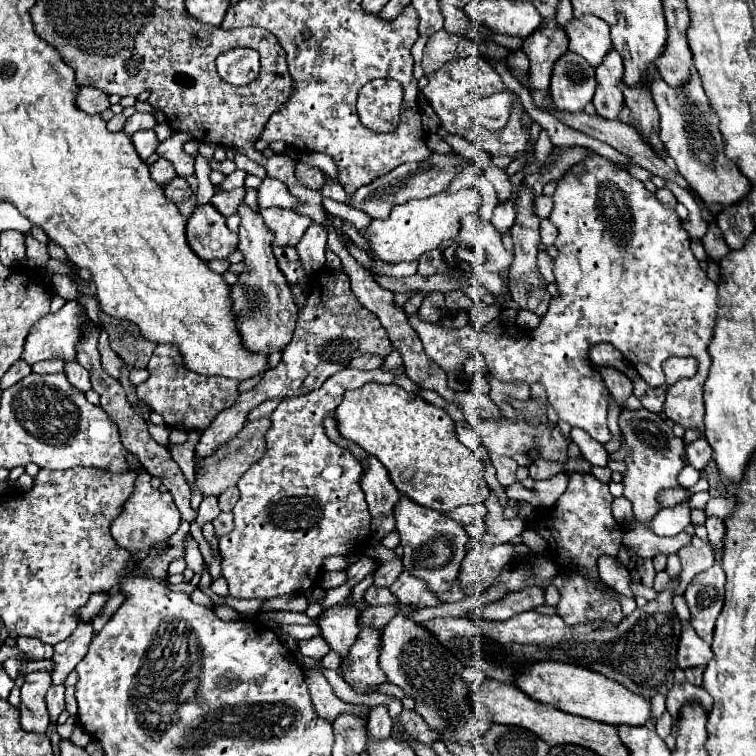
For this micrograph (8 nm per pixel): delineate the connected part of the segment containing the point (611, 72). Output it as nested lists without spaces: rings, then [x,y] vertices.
[[[612,48],[608,52],[606,60],[602,60],[602,64],[596,68],[596,84],[598,84],[598,88],[596,88],[592,104],[596,106],[596,112],[602,118],[608,118],[608,120],[618,118],[618,112],[620,112],[622,104],[624,104],[622,90],[620,90],[622,76],[624,76],[622,58]]]

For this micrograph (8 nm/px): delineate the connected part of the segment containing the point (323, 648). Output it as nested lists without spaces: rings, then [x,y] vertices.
[[[322,636],[310,638],[310,640],[302,640],[298,644],[298,654],[306,656],[306,658],[314,658],[314,660],[322,660],[322,656],[326,656],[330,650],[330,646],[326,644],[326,640]]]

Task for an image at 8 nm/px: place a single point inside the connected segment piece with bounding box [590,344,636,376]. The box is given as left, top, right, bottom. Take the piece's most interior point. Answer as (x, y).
(604, 354)

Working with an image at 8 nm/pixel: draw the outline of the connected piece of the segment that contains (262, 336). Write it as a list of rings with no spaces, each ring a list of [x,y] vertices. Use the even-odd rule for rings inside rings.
[[[244,202],[238,206],[236,214],[240,216],[240,252],[244,254],[244,262],[248,264],[248,272],[240,274],[240,282],[232,286],[232,300],[234,300],[234,312],[240,312],[238,316],[238,330],[242,332],[244,346],[254,352],[270,354],[274,350],[284,350],[292,338],[298,308],[292,300],[290,286],[282,272],[276,266],[274,254],[272,254],[272,240],[274,234],[264,226],[262,216],[248,208]]]

